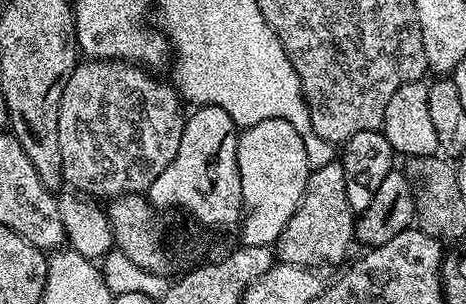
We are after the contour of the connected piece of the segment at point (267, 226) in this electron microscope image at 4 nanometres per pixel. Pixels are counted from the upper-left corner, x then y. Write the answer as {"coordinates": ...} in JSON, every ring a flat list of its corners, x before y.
{"coordinates":[[261,120,261,124,239,130,237,172,241,172,243,197,242,245,274,247,285,224,289,224,293,212,297,212,312,169,305,152,305,140,301,140,289,120]]}

